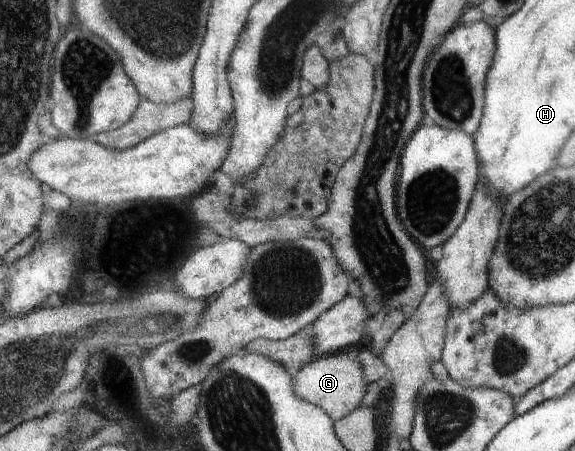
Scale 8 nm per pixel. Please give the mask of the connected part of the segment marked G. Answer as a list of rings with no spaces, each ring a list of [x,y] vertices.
[[[334,354],[334,356],[321,356],[314,358],[309,364],[302,367],[293,376],[294,392],[308,400],[322,410],[328,412],[332,420],[340,420],[354,412],[362,404],[366,396],[366,380],[364,380],[364,370],[356,354]]]

